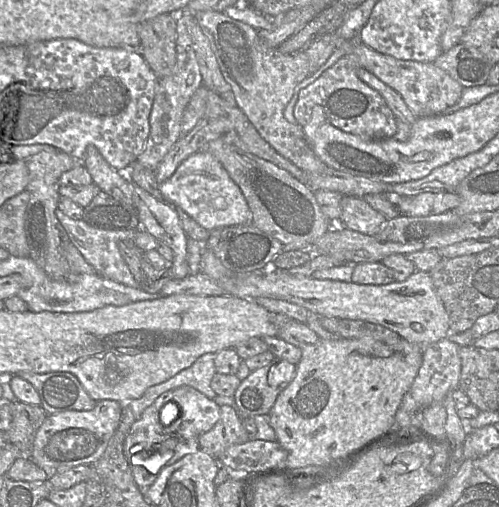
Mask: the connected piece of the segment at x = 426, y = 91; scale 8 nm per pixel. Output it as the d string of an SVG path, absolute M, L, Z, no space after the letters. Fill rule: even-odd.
M338 35L335 39L335 48L346 49L346 54L355 56L361 67L393 88L416 118L439 115L443 110L454 105L461 97L463 86L432 62L396 59L373 50L359 40L347 41Z

